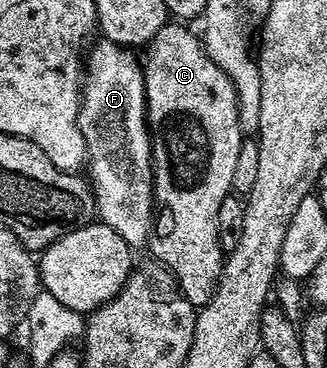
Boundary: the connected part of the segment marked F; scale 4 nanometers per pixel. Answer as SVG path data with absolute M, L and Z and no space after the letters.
M100 38L96 44L96 49L92 52L92 65L86 68L86 83L82 88L82 103L80 105L80 129L84 135L86 142L86 150L88 151L88 159L86 161L87 171L92 171L90 175L91 183L94 185L94 195L96 198L96 210L99 219L106 226L110 226L115 232L122 237L127 244L133 249L139 250L140 247L149 243L150 237L154 232L154 173L152 171L152 133L148 126L148 99L146 98L146 90L144 89L144 69L141 61L136 61L135 51L129 50L123 44L115 44L114 42Z

